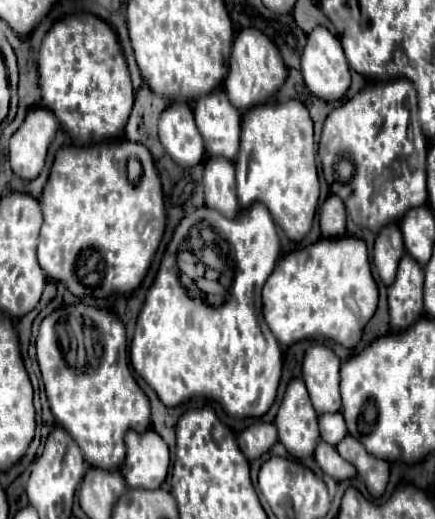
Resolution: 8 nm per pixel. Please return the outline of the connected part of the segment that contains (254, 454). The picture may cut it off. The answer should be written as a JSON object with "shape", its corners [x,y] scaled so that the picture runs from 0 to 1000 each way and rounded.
{"shape":[[[579,817],[547,840],[547,859],[570,886],[589,886],[625,863],[634,844],[630,817]]]}

